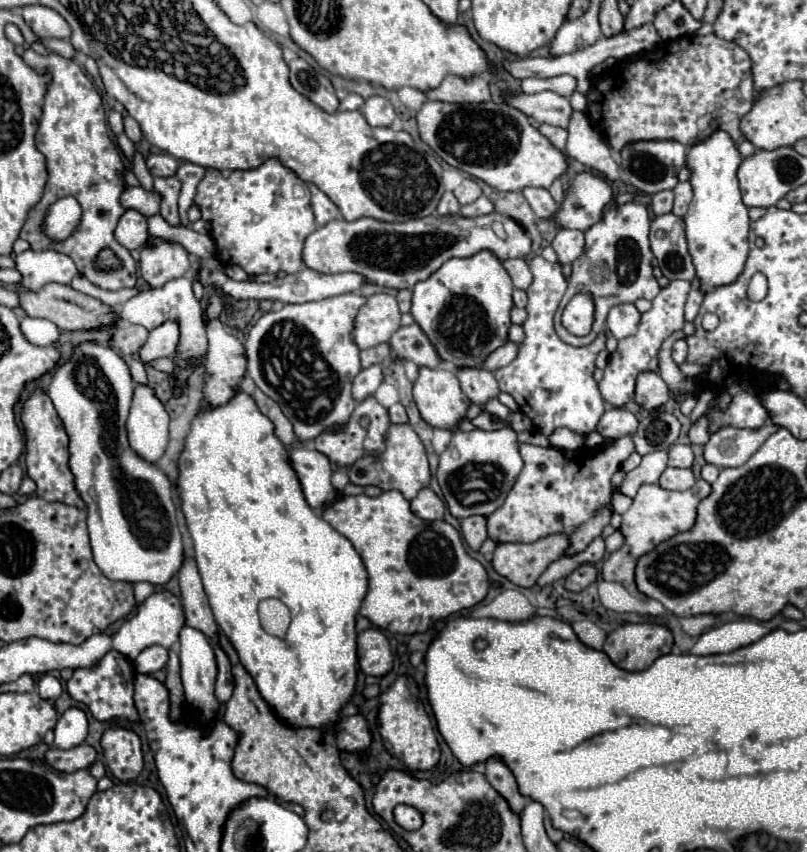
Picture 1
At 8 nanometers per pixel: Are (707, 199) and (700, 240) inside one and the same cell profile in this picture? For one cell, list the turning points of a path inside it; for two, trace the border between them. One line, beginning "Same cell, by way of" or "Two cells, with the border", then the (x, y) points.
Same cell, by way of (704, 220)

